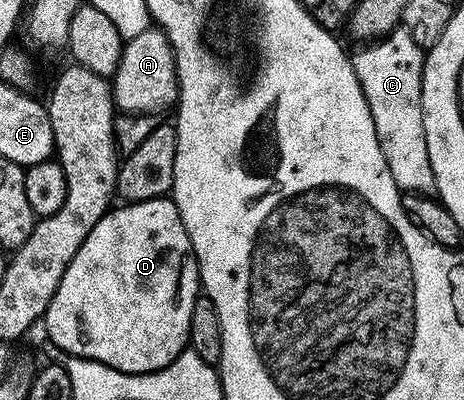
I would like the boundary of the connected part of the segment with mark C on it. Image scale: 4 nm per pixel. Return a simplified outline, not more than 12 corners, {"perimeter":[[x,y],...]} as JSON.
{"perimeter":[[405,28],[352,58],[403,195],[437,195],[427,51]]}

